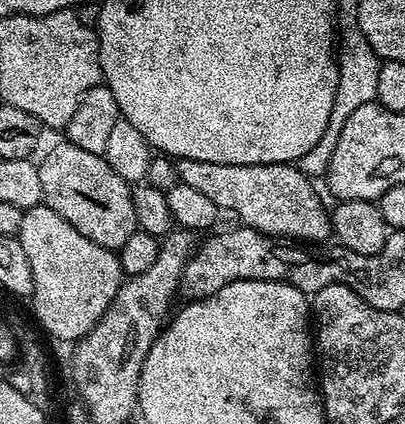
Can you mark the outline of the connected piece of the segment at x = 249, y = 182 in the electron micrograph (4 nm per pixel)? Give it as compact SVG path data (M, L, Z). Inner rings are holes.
M199 158L177 160L177 178L180 183L200 190L206 198L215 202L218 210L230 208L237 212L242 225L268 236L276 236L294 242L325 242L330 239L333 221L330 209L325 209L319 193L313 189L314 181L302 174L296 163L291 164L224 164L223 162L199 162Z

